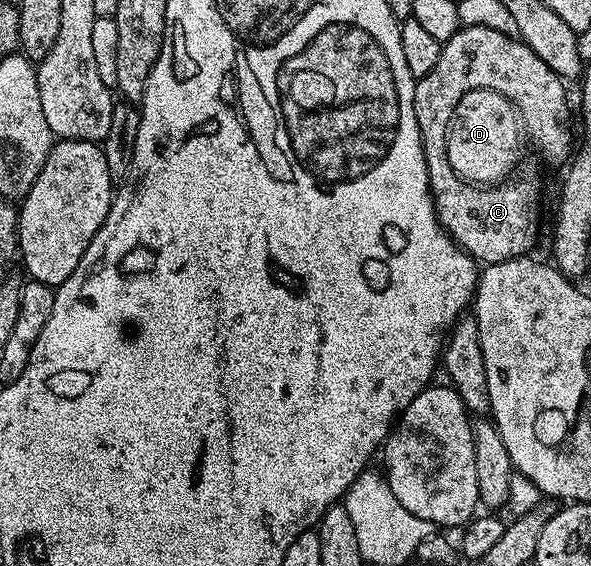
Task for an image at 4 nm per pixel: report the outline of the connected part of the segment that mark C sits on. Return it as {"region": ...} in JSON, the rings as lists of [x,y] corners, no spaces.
{"region":[[[461,25],[460,29],[454,32],[454,36],[450,36],[450,40],[442,43],[438,64],[434,64],[434,68],[430,68],[426,76],[419,78],[414,88],[414,116],[418,120],[418,130],[426,156],[428,183],[432,189],[432,199],[436,202],[436,217],[455,242],[480,264],[498,264],[502,260],[522,258],[535,251],[532,249],[535,248],[536,237],[540,234],[540,190],[528,178],[513,177],[499,184],[469,184],[458,176],[458,172],[454,172],[448,159],[448,127],[452,124],[452,117],[462,96],[475,90],[493,90],[506,96],[519,110],[527,137],[536,141],[537,148],[550,161],[560,162],[573,153],[572,130],[568,127],[572,110],[568,107],[565,79],[555,74],[546,64],[546,60],[542,60],[542,56],[535,54],[519,37],[504,33],[503,29],[495,30],[489,26]]]}

